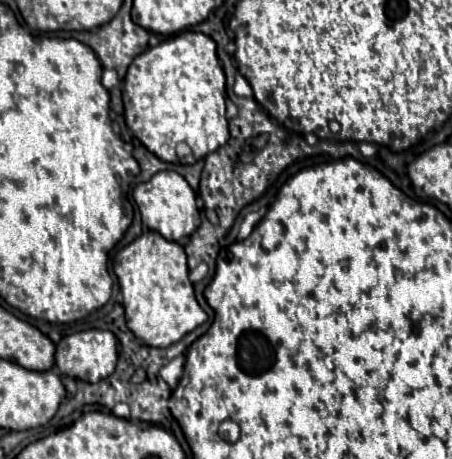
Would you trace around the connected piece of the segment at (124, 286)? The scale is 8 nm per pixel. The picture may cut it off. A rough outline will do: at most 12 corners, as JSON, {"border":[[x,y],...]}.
{"border":[[145,230],[113,256],[127,326],[171,346],[207,320],[183,246]]}

